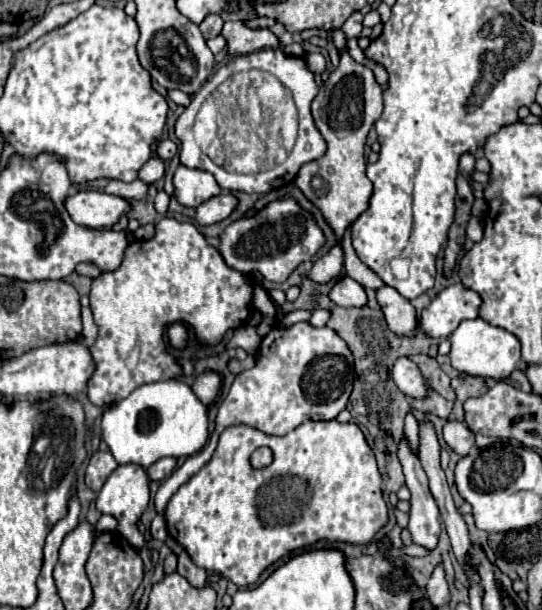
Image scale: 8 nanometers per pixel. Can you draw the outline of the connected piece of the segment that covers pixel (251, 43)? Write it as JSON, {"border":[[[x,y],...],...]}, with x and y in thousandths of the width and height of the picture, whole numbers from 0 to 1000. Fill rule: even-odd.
{"border":[[[417,34],[410,57],[421,67],[421,90],[450,90],[483,77],[517,77],[517,64],[502,51],[469,51],[443,34]]]}

